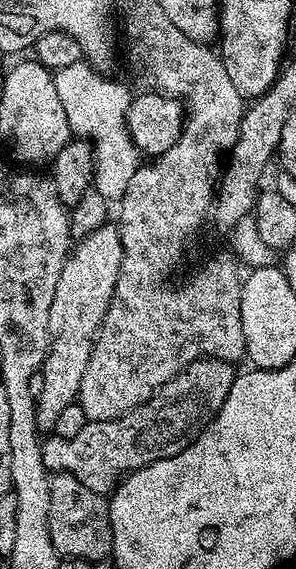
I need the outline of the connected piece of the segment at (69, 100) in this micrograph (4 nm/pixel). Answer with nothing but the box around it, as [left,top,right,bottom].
[54,60,141,200]

